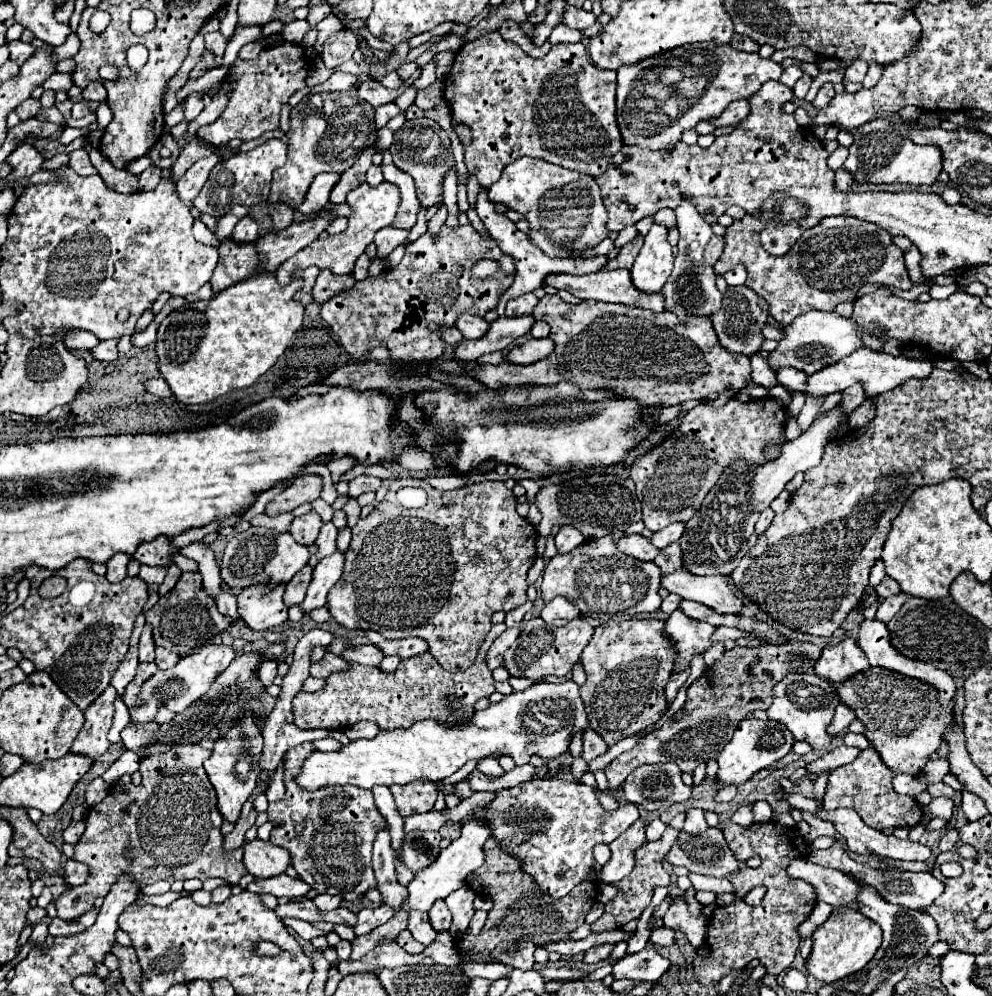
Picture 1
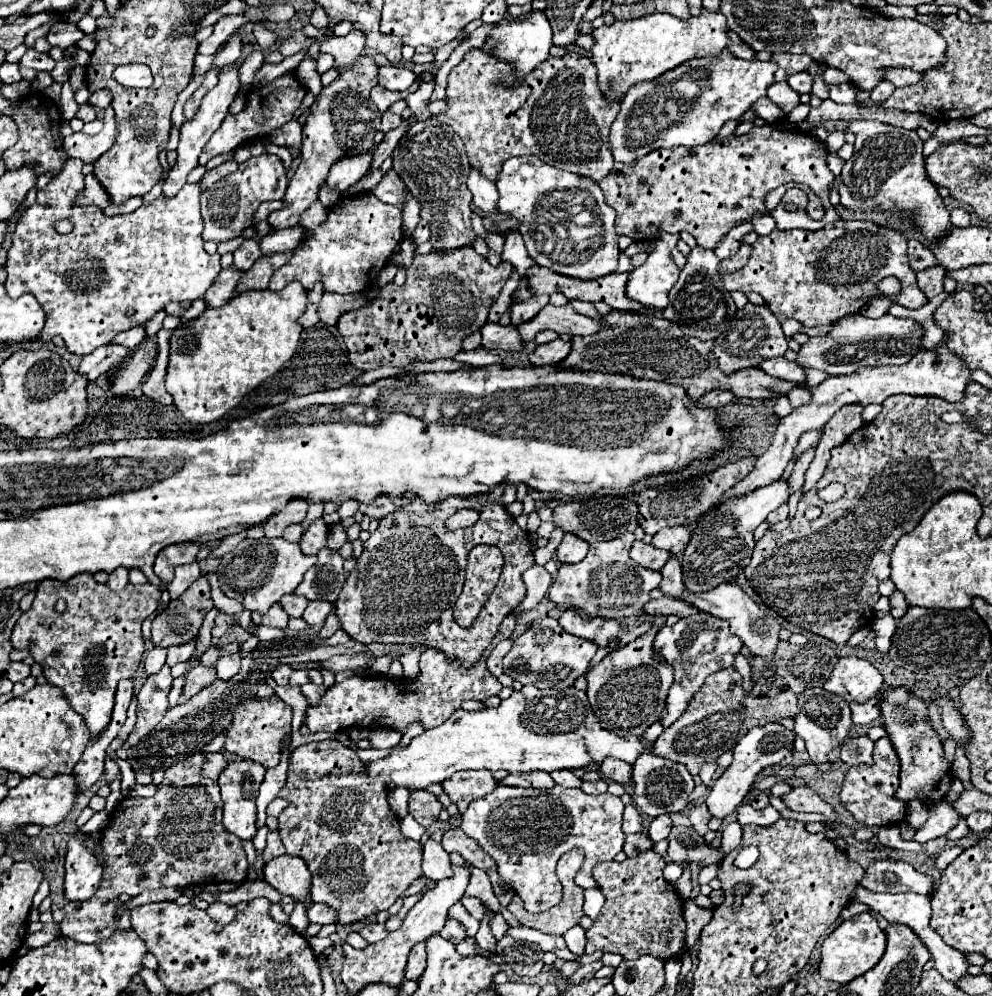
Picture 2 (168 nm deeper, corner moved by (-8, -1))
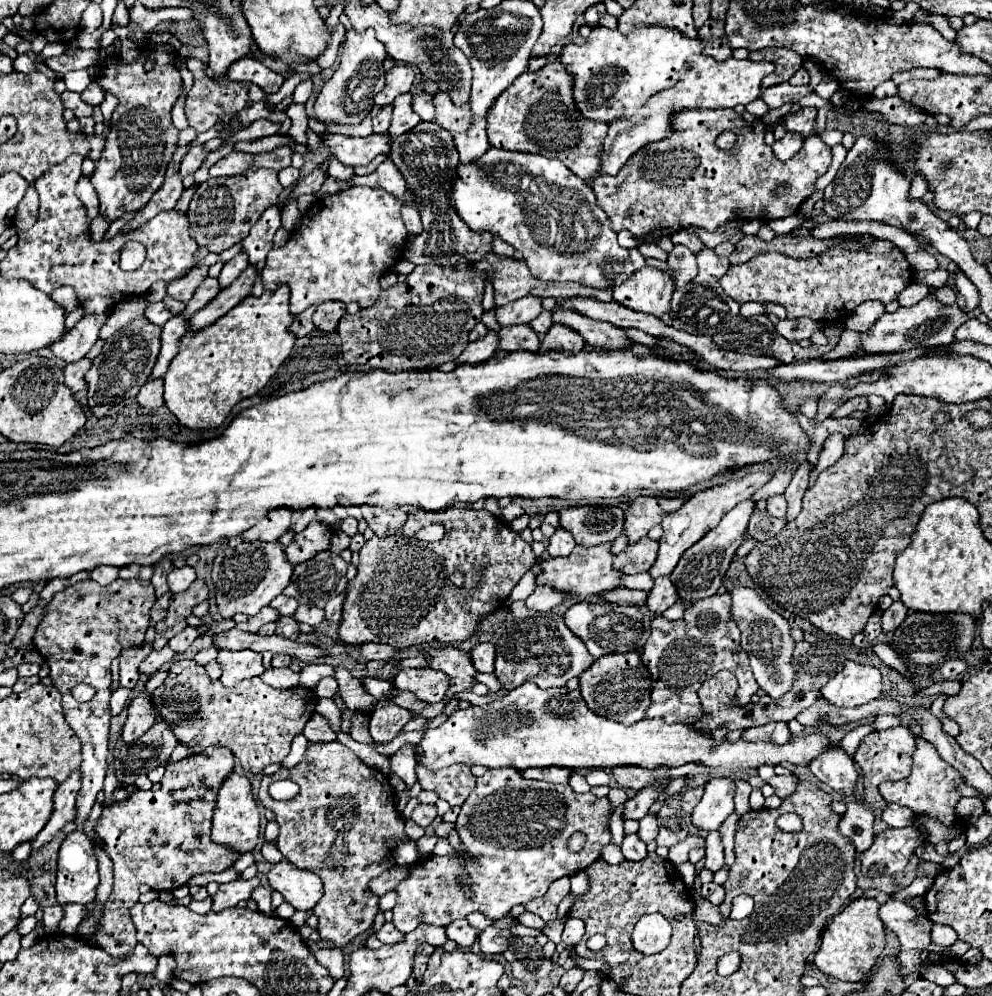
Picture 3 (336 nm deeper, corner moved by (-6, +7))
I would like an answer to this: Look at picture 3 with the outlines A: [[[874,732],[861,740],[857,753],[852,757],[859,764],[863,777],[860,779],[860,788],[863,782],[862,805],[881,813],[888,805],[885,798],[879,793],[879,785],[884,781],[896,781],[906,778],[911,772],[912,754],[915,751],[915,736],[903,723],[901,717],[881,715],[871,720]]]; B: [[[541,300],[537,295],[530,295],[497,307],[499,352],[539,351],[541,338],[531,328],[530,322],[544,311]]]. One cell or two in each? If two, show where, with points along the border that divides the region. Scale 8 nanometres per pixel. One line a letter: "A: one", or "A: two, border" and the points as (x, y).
A: two, border (902, 724), (888, 727), (874, 731)
B: two, border (529, 324), (515, 323), (500, 326)

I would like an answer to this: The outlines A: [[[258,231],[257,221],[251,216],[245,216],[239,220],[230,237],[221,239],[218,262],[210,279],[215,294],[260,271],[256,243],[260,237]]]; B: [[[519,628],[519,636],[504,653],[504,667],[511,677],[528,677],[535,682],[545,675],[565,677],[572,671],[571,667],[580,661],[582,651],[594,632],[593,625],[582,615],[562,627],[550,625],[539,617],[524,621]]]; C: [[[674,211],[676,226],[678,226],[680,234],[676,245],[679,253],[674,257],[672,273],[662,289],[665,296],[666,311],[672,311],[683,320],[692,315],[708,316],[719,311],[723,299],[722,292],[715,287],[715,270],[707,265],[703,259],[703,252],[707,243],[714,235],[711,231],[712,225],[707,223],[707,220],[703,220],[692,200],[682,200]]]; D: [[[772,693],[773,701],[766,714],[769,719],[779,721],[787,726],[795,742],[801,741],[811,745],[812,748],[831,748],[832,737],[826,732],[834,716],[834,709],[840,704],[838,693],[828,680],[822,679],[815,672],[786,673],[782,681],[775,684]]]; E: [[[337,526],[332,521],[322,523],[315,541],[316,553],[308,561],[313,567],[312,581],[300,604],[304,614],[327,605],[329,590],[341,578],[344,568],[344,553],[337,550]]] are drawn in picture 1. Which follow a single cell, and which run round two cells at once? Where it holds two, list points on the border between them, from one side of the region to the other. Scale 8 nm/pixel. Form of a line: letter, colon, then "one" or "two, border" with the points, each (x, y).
A: two, border (230, 237), (237, 243), (255, 242)
B: one
C: one
D: one
E: two, border (336, 550), (322, 558), (313, 568)

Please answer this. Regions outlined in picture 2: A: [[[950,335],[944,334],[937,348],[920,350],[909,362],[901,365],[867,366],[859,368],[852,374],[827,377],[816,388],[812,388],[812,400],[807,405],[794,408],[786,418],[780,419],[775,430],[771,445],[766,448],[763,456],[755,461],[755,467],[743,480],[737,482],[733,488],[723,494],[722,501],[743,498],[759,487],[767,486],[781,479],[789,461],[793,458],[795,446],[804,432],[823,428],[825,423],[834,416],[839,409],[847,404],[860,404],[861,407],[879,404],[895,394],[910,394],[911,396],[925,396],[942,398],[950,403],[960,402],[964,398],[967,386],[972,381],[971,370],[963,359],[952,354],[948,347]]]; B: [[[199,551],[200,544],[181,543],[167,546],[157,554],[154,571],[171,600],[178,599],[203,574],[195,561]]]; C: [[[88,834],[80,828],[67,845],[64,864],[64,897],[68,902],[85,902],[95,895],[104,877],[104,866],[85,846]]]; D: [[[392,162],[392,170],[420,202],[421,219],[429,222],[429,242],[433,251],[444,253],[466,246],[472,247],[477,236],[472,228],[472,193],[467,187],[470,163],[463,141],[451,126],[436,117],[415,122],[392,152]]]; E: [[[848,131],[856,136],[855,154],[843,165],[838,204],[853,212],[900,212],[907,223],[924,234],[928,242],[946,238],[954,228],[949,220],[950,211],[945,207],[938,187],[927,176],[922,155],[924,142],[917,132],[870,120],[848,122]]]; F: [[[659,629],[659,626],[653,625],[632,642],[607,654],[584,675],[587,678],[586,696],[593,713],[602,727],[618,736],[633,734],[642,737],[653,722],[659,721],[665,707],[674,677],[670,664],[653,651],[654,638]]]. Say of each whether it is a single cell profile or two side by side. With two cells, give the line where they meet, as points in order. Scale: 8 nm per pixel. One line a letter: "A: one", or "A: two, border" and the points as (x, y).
A: one
B: two, border (194, 561), (180, 564), (173, 571), (172, 580), (165, 588)
C: one
D: one
E: one
F: one

